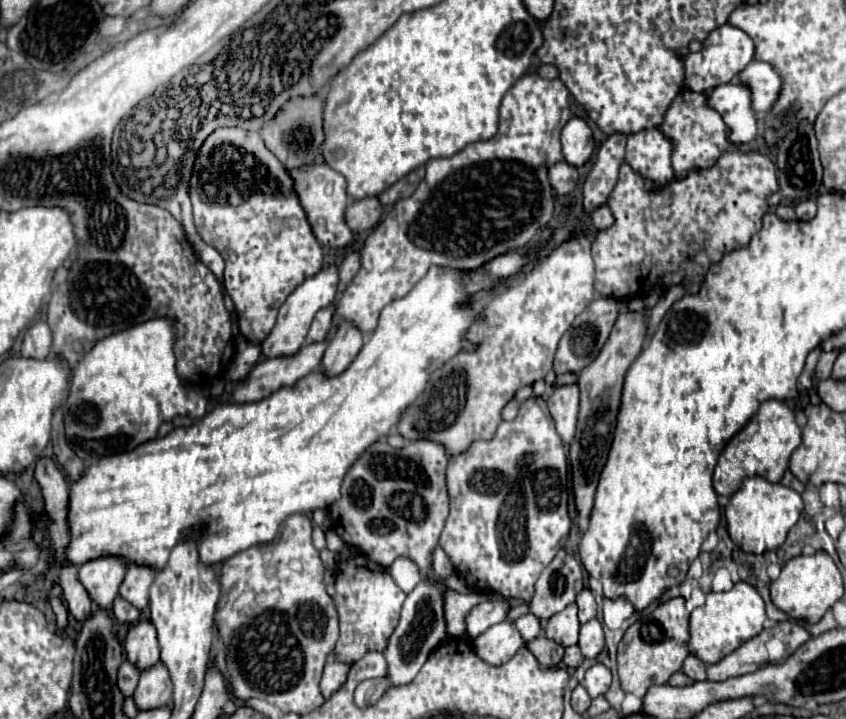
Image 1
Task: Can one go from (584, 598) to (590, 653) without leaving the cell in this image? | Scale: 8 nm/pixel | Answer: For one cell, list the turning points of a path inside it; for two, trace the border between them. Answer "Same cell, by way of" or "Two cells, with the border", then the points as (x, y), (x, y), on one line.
Two cells, with the border (580, 624), (585, 624), (587, 623), (587, 621), (590, 621), (591, 619), (598, 617)

